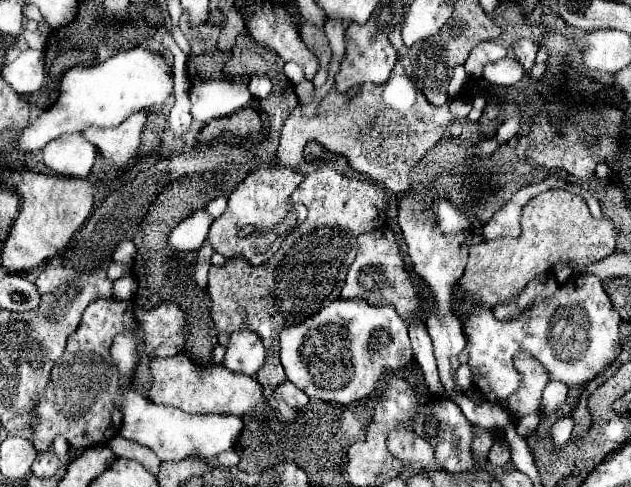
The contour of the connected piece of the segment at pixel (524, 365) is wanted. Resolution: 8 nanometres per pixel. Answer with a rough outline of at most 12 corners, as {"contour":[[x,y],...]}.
{"contour":[[528,352],[514,356],[524,382],[502,402],[512,418],[538,414],[548,370]]}

